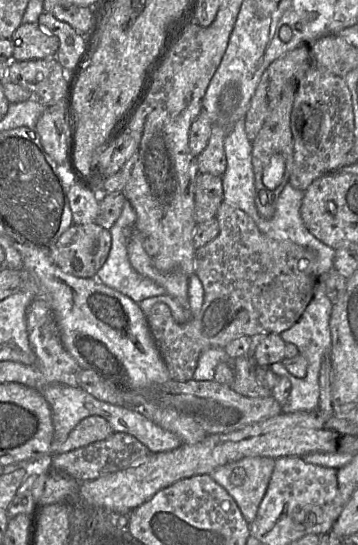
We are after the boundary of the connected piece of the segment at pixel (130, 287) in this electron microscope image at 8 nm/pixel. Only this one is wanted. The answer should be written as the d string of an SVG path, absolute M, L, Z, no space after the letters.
M126 199L120 217L110 229L112 237L111 250L106 262L98 271L96 279L102 284L120 292L132 299L135 303L139 304L145 299L166 294L166 291L154 281L141 276L130 264L127 252L127 243L130 236L134 233L136 218L137 216L133 205L128 199Z

